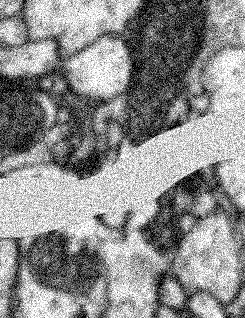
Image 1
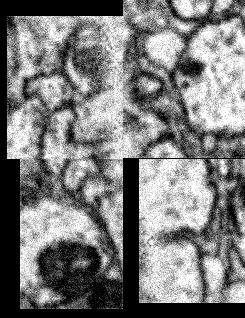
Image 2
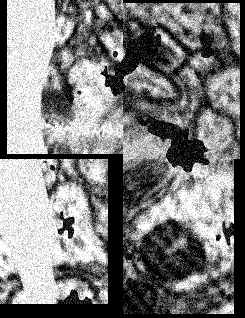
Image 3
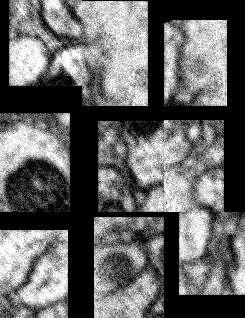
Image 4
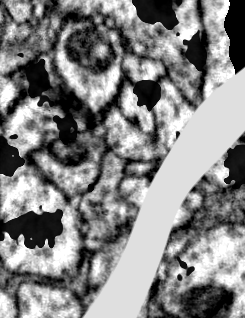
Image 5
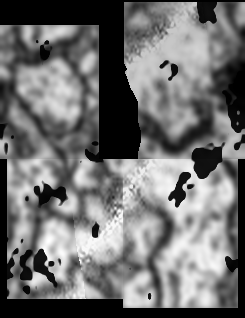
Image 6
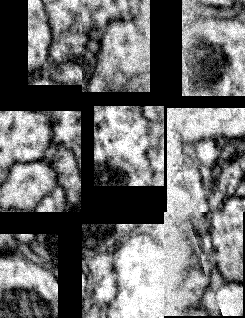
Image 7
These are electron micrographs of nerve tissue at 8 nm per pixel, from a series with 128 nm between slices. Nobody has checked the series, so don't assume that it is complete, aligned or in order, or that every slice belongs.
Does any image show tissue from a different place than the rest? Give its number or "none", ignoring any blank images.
1

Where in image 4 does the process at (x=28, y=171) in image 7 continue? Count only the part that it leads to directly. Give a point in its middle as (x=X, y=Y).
(x=52, y=279)

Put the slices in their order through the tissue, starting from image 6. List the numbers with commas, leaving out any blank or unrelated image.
6, 5, 2, 4, 3, 7

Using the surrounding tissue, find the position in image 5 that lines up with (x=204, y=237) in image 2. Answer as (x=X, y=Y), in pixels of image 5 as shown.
(x=11, y=286)

